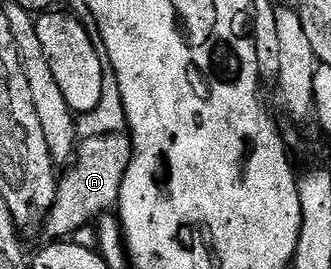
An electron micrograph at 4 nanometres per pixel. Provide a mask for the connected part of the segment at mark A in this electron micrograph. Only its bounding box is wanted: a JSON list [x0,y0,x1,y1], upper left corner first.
[44,133,133,240]

